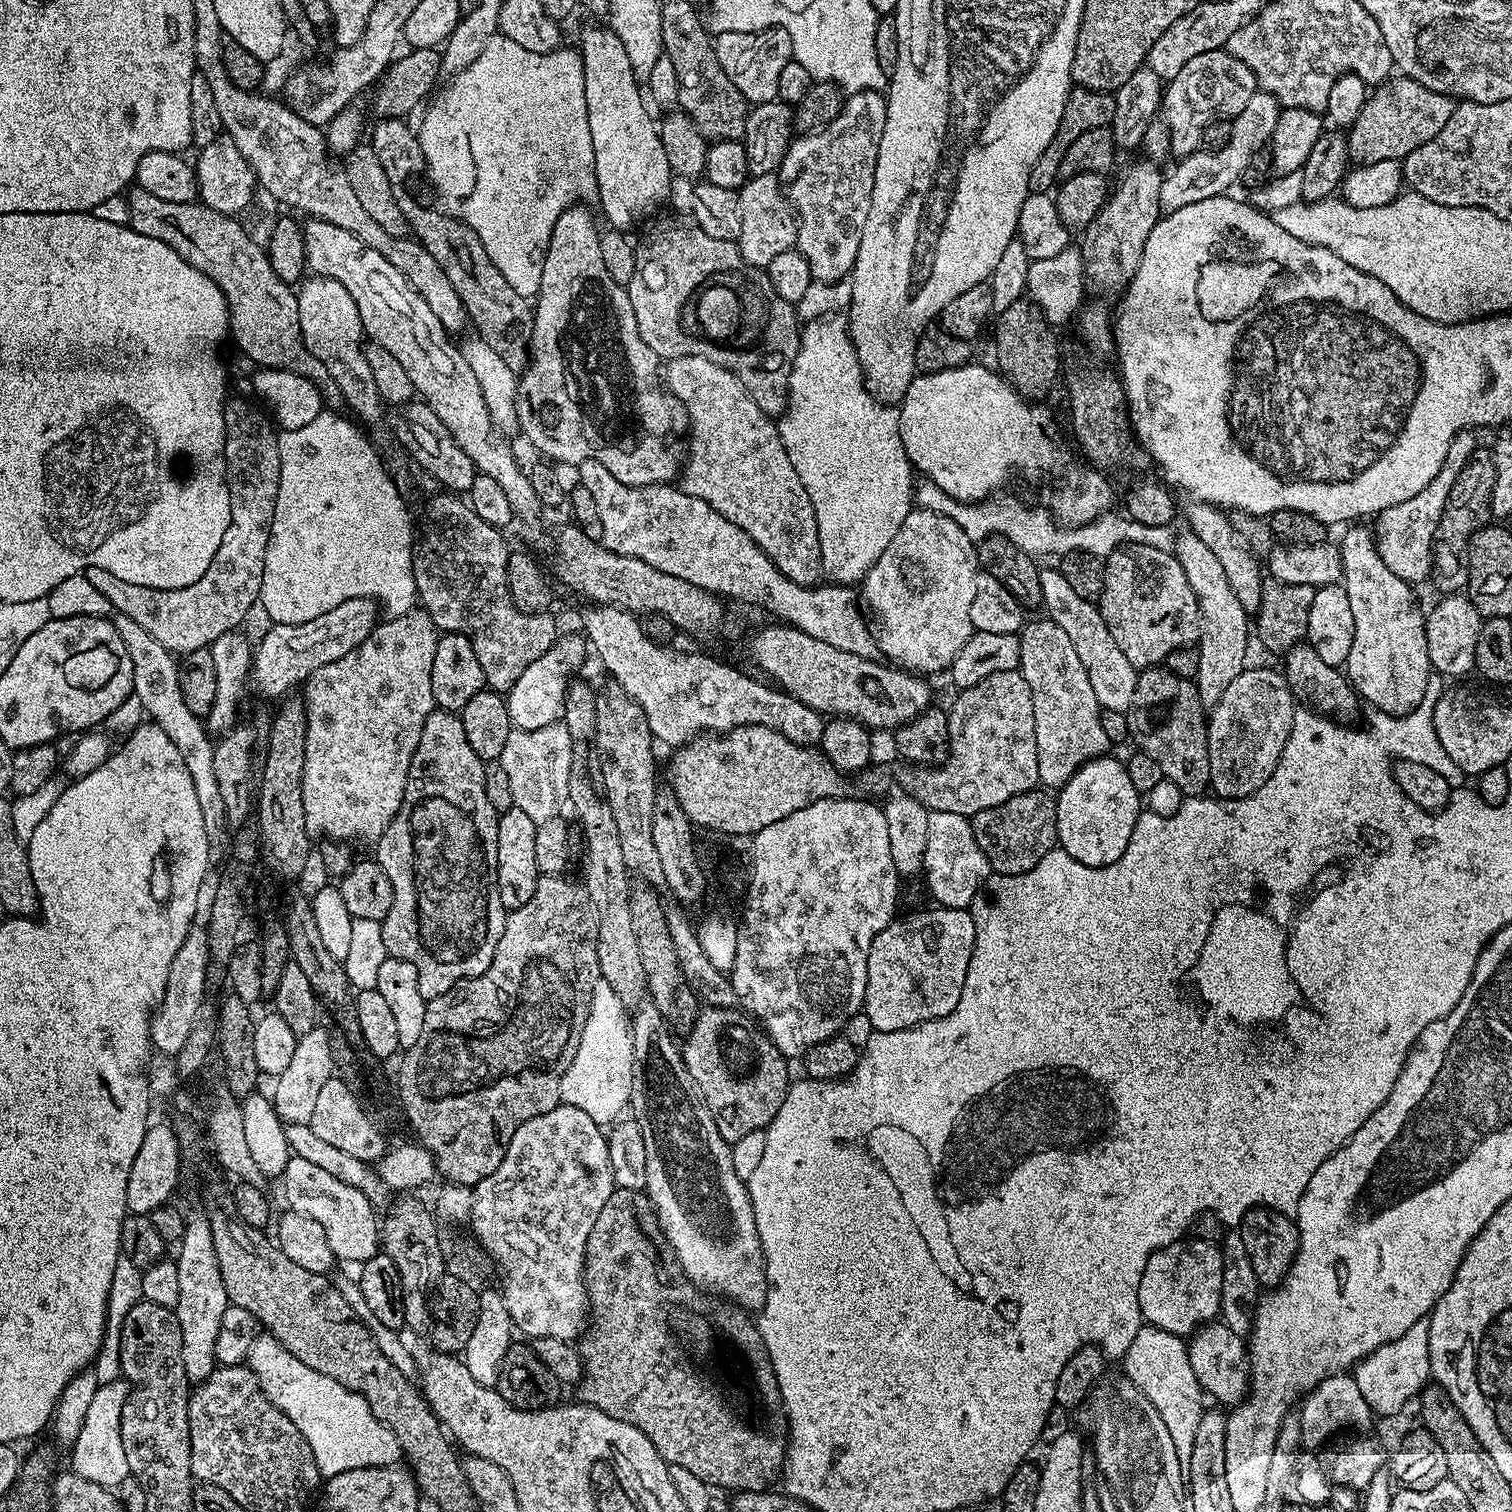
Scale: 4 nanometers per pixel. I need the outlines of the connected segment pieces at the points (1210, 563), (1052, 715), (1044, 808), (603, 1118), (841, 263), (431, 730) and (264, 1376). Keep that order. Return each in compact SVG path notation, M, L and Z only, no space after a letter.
M1184 530L1174 540L1176 561L1186 570L1186 579L1190 581L1190 590L1198 598L1200 607L1201 633L1198 641L1200 661L1198 674L1194 681L1200 700L1205 706L1217 704L1230 682L1238 678L1246 667L1244 659L1248 656L1248 632L1250 636L1250 616L1244 611L1242 602L1234 594L1230 582L1226 579L1226 570L1222 570L1222 562L1218 562L1218 554L1202 542L1196 533Z
M1047 618L1029 619L1018 635L1021 642L1018 671L1026 678L1034 698L1040 784L1048 790L1059 790L1083 764L1109 751L1106 730L1102 730L1100 721L1102 709L1098 698L1094 698L1086 666L1082 666L1082 658L1078 658L1078 650L1074 650L1074 642L1070 642L1062 626Z
M1033 790L1023 792L1002 806L982 810L971 817L974 838L986 854L989 869L997 876L1013 876L1034 870L1048 851L1057 847L1056 802L1047 791Z
M598 979L594 982L586 1026L582 1026L578 1054L574 1054L566 1074L562 1074L560 1103L578 1106L578 1110L590 1114L596 1124L608 1126L621 1115L623 1108L625 1111L629 1107L631 1081L632 1033L626 1009L606 981Z
M883 91L853 92L845 99L844 107L834 122L814 132L797 135L780 162L778 175L786 185L788 199L792 201L798 217L796 248L810 262L813 280L842 280L856 266L862 230L872 205L878 142L882 142L887 109L888 102Z
M434 710L426 718L426 726L422 726L422 738L418 738L418 746L414 750L414 758L410 762L406 790L402 798L402 806L398 814L386 826L386 830L375 841L376 853L374 859L377 864L386 870L386 878L390 878L390 884L394 886L394 902L390 902L390 914L380 921L382 930L382 942L386 942L386 950L389 956L402 958L418 970L418 990L422 990L424 1001L433 1000L442 994L446 994L455 984L461 980L468 980L472 976L482 974L490 966L494 958L494 950L498 946L498 938L502 938L506 910L502 906L502 898L498 898L498 885L493 883L493 865L498 863L498 822L500 817L494 807L491 806L486 796L486 788L483 785L485 764L477 764L473 747L466 738L466 730L463 729L461 717L454 712Z
M271 1334L257 1335L248 1347L246 1364L258 1378L270 1402L274 1402L274 1406L278 1406L278 1410L282 1410L282 1414L286 1414L286 1418L298 1426L302 1438L306 1438L321 1477L337 1476L355 1468L386 1468L397 1463L401 1455L400 1444L395 1434L378 1422L378 1418L374 1418L366 1398L334 1382L334 1378L326 1378L326 1374L318 1374L318 1370L310 1370L310 1366L298 1362L298 1358L291 1356Z

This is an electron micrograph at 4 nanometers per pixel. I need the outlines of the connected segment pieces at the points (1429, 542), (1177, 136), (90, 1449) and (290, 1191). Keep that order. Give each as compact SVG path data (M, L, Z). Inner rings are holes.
M1472 430L1460 432L1454 438L1454 442L1450 442L1446 462L1442 462L1442 470L1434 474L1434 482L1430 482L1426 490L1414 494L1414 498L1406 498L1406 502L1398 502L1398 506L1390 506L1375 517L1375 544L1382 562L1386 562L1386 567L1393 574L1398 574L1398 578L1408 581L1413 586L1419 585L1419 580L1424 580L1427 576L1429 579L1433 575L1436 531L1448 505L1450 490L1454 482L1458 482L1458 474L1462 474L1469 460L1475 457L1478 447L1476 435Z
M1224 48L1210 50L1206 54L1198 54L1198 58L1186 62L1186 66L1182 66L1181 72L1174 74L1174 78L1167 81L1162 92L1162 119L1164 125L1170 130L1171 155L1183 158L1197 151L1203 145L1206 126L1210 126L1215 120L1227 120L1242 114L1242 110L1246 110L1246 102L1250 102L1250 98L1254 98L1256 91L1258 91L1256 79L1250 66L1246 66L1246 62L1234 58Z
M117 1378L107 1384L101 1383L90 1402L90 1411L82 1422L82 1430L70 1449L72 1455L71 1471L82 1478L90 1478L90 1482L98 1482L103 1488L119 1489L122 1478L130 1473L126 1466L126 1450L122 1450L122 1418L128 1406L127 1380Z
M295 1154L288 1160L288 1165L282 1177L284 1183L284 1196L288 1199L287 1207L298 1214L306 1214L326 1230L326 1242L330 1242L330 1250L336 1255L337 1261L356 1260L363 1262L377 1255L382 1244L382 1232L378 1227L378 1212L373 1208L371 1202L354 1186L348 1186L346 1182L338 1182L327 1170L306 1162L306 1158L298 1158Z

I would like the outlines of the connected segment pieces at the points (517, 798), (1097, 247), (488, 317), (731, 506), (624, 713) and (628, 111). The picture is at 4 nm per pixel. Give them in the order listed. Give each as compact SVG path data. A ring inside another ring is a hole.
M562 720L532 730L514 728L498 761L507 775L513 807L525 811L530 820L541 824L561 815L569 803L569 779L574 775L576 745Z
M1144 158L1141 164L1132 164L1124 181L1115 185L1104 203L1104 208L1094 218L1089 228L1083 229L1082 259L1085 277L1093 280L1104 292L1119 293L1127 285L1142 262L1142 250L1150 232L1162 218L1158 194L1162 172L1153 161Z
M384 118L379 123L380 125L372 132L370 143L382 161L382 166L386 170L386 178L390 178L390 186L394 190L398 210L402 210L411 235L419 240L420 245L426 250L430 250L434 262L438 262L438 266L442 266L446 278L450 278L450 286L454 286L454 290L460 295L460 300L464 304L464 311L470 319L471 325L473 322L476 326L477 332L475 333L479 339L483 340L486 346L490 346L490 350L494 350L494 354L498 354L498 358L502 358L502 362L506 362L506 366L510 366L512 372L523 373L528 366L528 349L532 346L532 327L536 317L533 301L527 296L518 294L514 290L514 286L510 286L506 273L498 270L498 266L492 264L490 254L486 254L486 246L482 246L478 234L474 234L474 230L470 226L466 226L461 220L449 216L443 207L437 206L435 203L432 203L433 205L423 204L420 201L420 180L422 184L426 165L420 138L414 131L413 125L411 128L410 125L404 124L408 122L400 118Z
M679 356L667 361L662 368L662 380L667 391L680 400L687 412L690 432L692 428L692 441L687 441L686 459L678 477L679 487L694 498L702 498L702 502L714 506L722 518L750 534L753 542L772 559L774 566L786 578L796 584L815 585L822 576L818 522L810 495L798 478L779 436L777 421L761 410L734 374L701 356Z
M615 682L596 698L596 760L600 763L602 795L618 825L618 842L622 842L622 858L633 877L642 876L647 885L664 884L662 858L654 846L652 815L658 791L655 782L656 756L652 753L654 737L647 724L646 714Z
M608 26L588 28L580 36L578 51L584 59L586 102L596 154L598 201L600 200L604 206L604 216L612 223L609 225L613 229L632 230L635 229L635 224L642 223L647 216L655 217L657 215L655 212L660 207L665 207L674 173L670 162L666 162L666 150L662 150L660 129L657 121L655 119L652 121L652 116L648 113L649 105L646 103L645 93L644 96L640 93L641 81L636 71L632 69L630 54L626 54L626 46L622 46L622 38L618 38L618 34Z

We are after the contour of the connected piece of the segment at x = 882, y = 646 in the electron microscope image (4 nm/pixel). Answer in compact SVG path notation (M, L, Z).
M917 507L911 510L906 514L902 526L898 527L890 546L882 551L882 556L874 562L873 568L862 581L863 603L872 607L880 623L879 651L885 652L889 661L924 674L936 672L939 668L947 669L974 633L970 622L970 602L974 598L974 582L978 571L976 544L968 537L959 519L952 517L951 520L950 517L934 508Z

